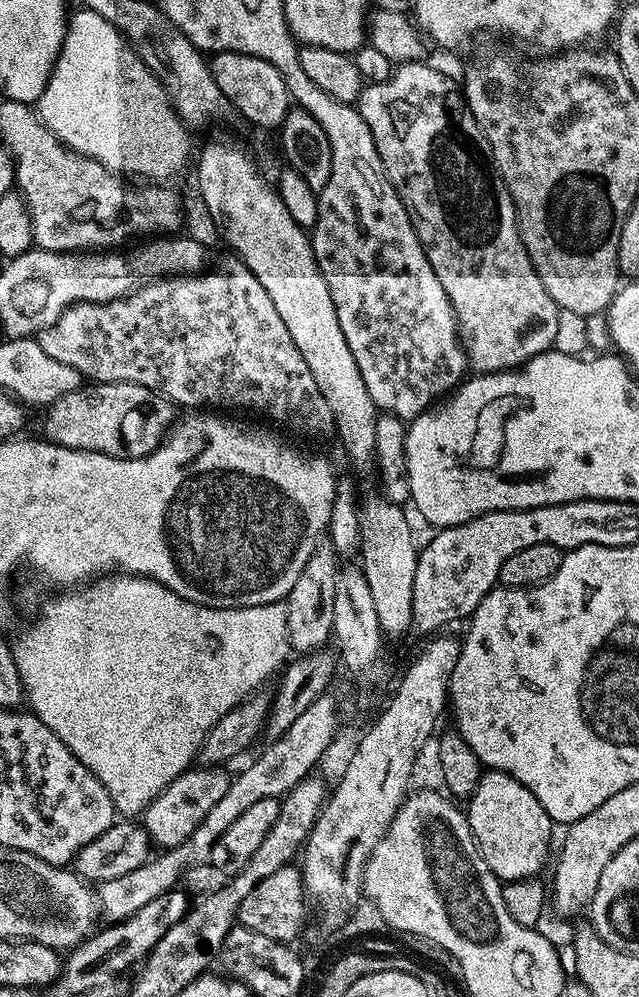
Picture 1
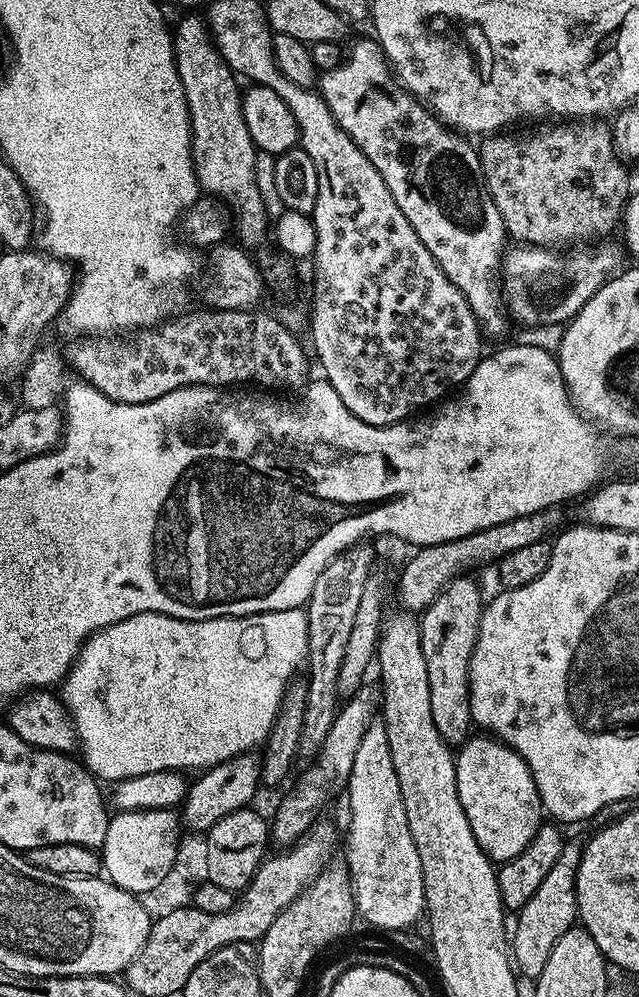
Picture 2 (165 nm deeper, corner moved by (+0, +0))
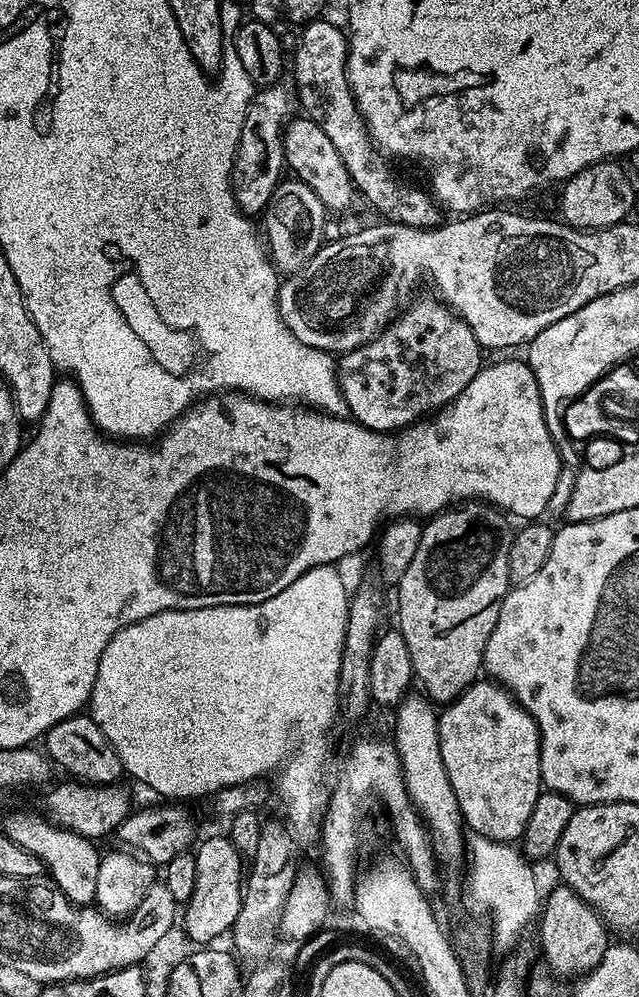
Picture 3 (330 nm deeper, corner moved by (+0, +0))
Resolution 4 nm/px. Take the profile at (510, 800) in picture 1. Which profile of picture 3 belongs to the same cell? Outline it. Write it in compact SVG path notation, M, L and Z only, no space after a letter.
M491 678L477 679L457 700L452 701L439 713L438 716L438 742L442 750L442 763L446 766L446 778L450 778L450 786L454 786L454 798L458 798L460 813L464 815L465 825L475 835L485 836L491 840L502 840L505 842L516 842L521 839L526 830L526 822L530 822L530 813L534 810L534 802L538 802L542 791L542 781L540 778L540 731L536 725L536 720L525 708L521 708L508 689Z

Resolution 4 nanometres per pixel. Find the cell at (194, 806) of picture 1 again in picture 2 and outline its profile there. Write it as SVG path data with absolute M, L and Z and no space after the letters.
M171 808L116 812L106 826L102 872L122 890L152 892L171 870L182 839L182 820Z

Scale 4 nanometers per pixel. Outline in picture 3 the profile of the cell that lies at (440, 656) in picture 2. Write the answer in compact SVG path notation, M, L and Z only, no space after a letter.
M464 502L437 512L423 525L418 554L398 581L398 630L410 649L414 677L433 705L451 704L481 675L486 642L510 587L511 522L501 509L484 502Z

